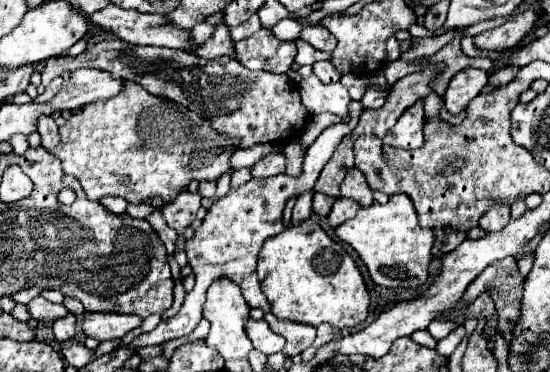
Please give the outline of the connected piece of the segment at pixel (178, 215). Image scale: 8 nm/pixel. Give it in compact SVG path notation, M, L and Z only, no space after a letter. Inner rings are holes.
M180 192L168 206L162 210L162 216L170 228L176 230L178 234L178 248L174 252L174 258L178 260L180 266L186 266L186 254L184 254L184 230L196 220L196 212L201 207L201 196L190 192Z

